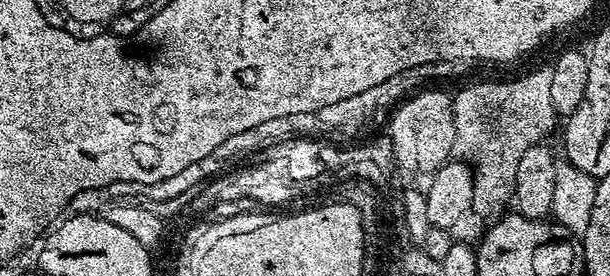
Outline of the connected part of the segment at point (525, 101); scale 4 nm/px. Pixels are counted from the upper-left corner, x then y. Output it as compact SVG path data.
M543 66L537 68L534 72L529 72L526 76L521 76L518 80L505 80L502 84L469 84L462 90L458 96L452 97L454 130L456 132L455 152L462 161L468 162L473 170L473 212L476 215L489 216L488 218L497 218L506 211L505 207L510 207L513 199L513 191L515 190L515 173L519 167L519 162L523 158L523 154L527 150L531 150L531 146L542 143L546 139L545 135L552 130L556 124L559 124L559 117L555 106L551 106L551 67Z

